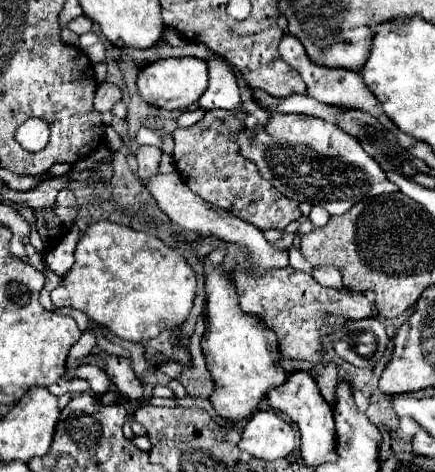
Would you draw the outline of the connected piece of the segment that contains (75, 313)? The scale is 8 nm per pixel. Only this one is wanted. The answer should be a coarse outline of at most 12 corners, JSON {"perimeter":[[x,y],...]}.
{"perimeter":[[69,307],[59,308],[59,314],[70,314],[84,332],[90,321],[85,313]]}

